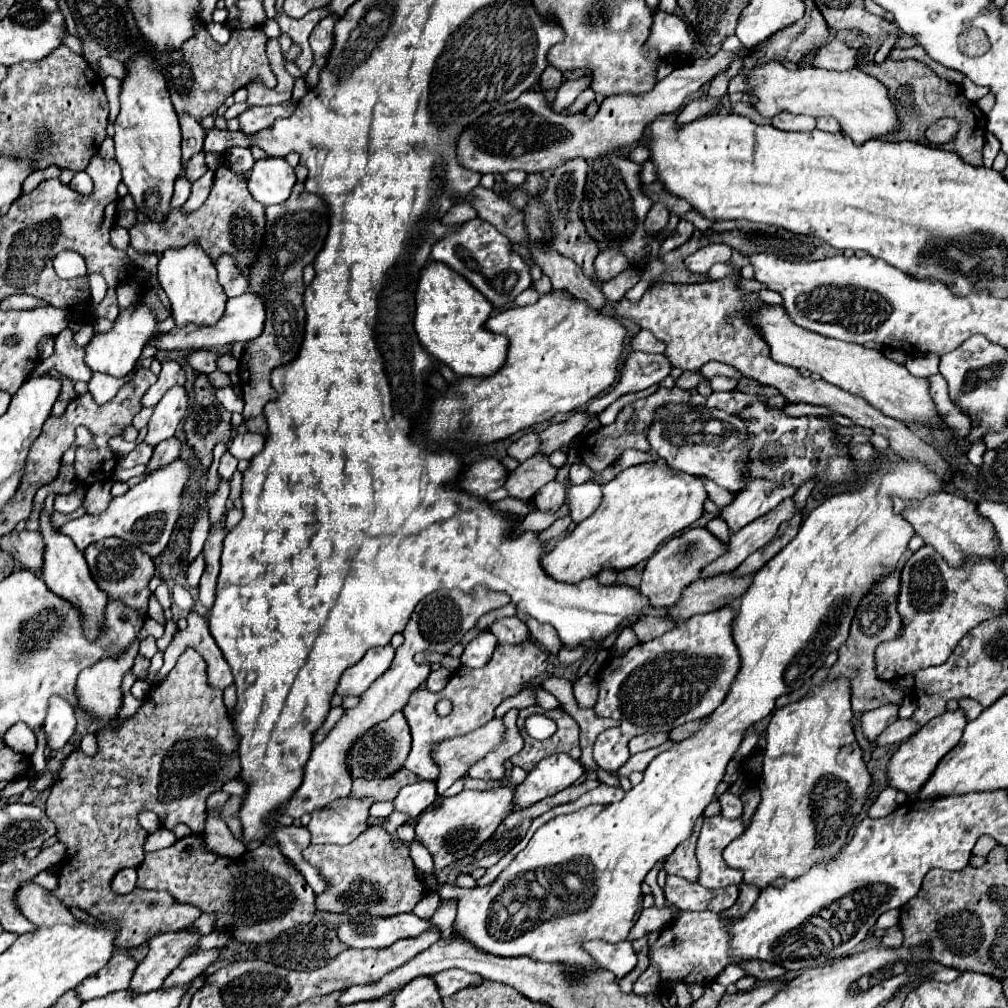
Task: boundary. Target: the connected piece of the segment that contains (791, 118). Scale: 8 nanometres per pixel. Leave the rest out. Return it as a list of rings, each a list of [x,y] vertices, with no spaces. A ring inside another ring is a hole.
[[[778,113],[778,115],[774,115],[774,127],[782,129],[782,131],[812,131],[816,127],[816,119],[810,115]]]

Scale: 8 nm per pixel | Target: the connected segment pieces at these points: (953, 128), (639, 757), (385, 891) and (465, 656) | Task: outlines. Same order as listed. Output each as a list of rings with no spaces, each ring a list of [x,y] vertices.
[[[938,119],[928,131],[926,131],[926,139],[930,143],[946,143],[952,141],[958,135],[958,121],[950,119]]]
[[[668,741],[668,743],[664,743],[664,745],[656,747],[656,749],[648,749],[648,751],[636,753],[636,755],[632,755],[632,757],[630,757],[630,761],[628,761],[628,763],[626,763],[626,765],[624,765],[616,775],[624,775],[624,777],[628,777],[632,771],[644,771],[656,755],[660,755],[662,751],[672,749],[672,747],[674,747],[674,743],[672,743],[672,741]]]
[[[368,827],[360,837],[356,837],[354,839],[354,843],[350,843],[350,845],[310,845],[310,847],[306,847],[304,851],[302,851],[304,855],[304,859],[310,863],[310,865],[314,865],[314,867],[318,867],[318,871],[320,871],[320,875],[326,879],[326,891],[324,893],[320,893],[320,895],[316,895],[316,909],[318,911],[330,911],[330,913],[346,913],[346,915],[350,915],[350,917],[356,917],[356,915],[372,915],[372,917],[392,917],[392,915],[400,915],[400,913],[410,913],[414,907],[416,907],[416,903],[424,897],[424,895],[428,895],[430,893],[430,889],[428,889],[428,885],[418,877],[418,873],[416,873],[416,869],[414,869],[414,861],[412,861],[412,857],[410,857],[410,843],[408,841],[402,841],[400,845],[396,845],[390,837],[388,837],[388,831],[386,829],[382,829],[382,827]]]
[[[488,631],[488,633],[482,633],[480,637],[476,637],[474,641],[470,641],[460,657],[462,665],[464,667],[482,667],[490,661],[492,653],[494,653],[494,647],[498,645],[496,637]]]

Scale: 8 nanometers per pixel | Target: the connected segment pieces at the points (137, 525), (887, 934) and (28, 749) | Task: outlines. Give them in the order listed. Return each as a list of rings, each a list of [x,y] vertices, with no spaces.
[[[178,457],[174,463],[166,465],[166,469],[156,469],[154,473],[146,475],[146,479],[136,487],[128,489],[126,495],[114,497],[108,511],[104,511],[102,515],[84,515],[80,519],[72,519],[66,525],[62,525],[60,531],[72,537],[80,551],[84,551],[90,543],[102,541],[106,537],[120,537],[124,541],[138,545],[144,553],[156,559],[166,549],[168,539],[180,519],[182,497],[190,481],[190,473],[190,461]]]
[[[898,925],[888,927],[888,929],[884,931],[882,945],[884,945],[884,947],[900,947],[900,945],[902,945],[902,929],[898,929]]]
[[[16,723],[16,725],[12,725],[12,727],[6,731],[4,743],[6,743],[8,747],[12,747],[14,751],[32,755],[34,749],[36,749],[36,735],[34,735],[34,731],[32,731],[28,725]]]

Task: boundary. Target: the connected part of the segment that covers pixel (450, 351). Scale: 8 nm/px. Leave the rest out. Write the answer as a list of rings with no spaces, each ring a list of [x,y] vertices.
[[[430,261],[430,265],[422,269],[416,291],[414,329],[422,347],[446,363],[456,375],[490,377],[502,369],[508,355],[508,341],[504,335],[486,329],[486,319],[492,311],[490,301],[444,263]]]

